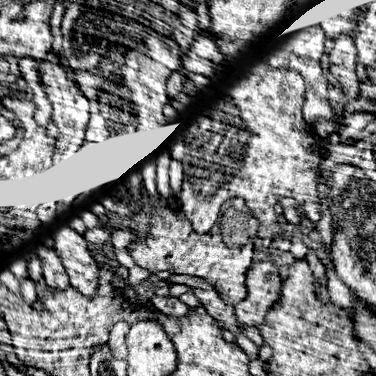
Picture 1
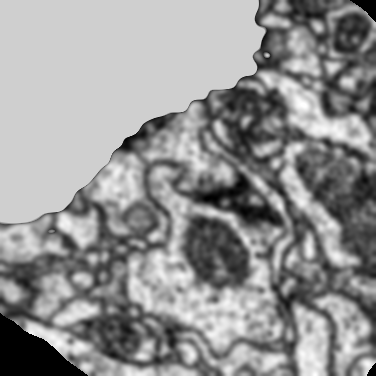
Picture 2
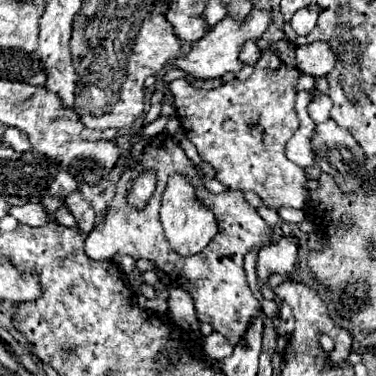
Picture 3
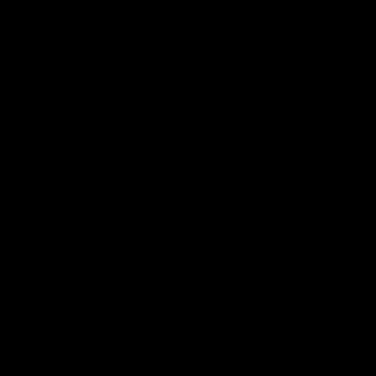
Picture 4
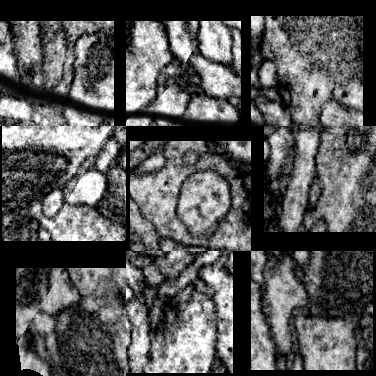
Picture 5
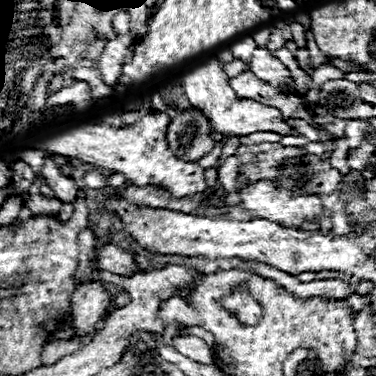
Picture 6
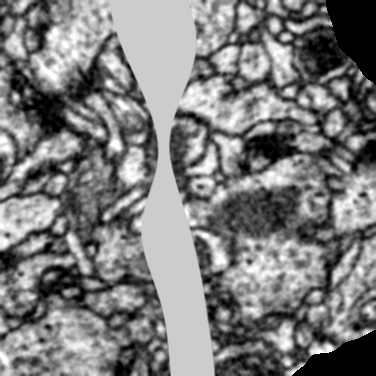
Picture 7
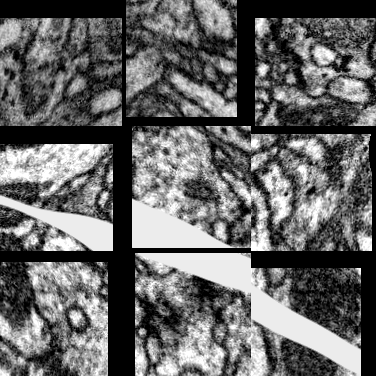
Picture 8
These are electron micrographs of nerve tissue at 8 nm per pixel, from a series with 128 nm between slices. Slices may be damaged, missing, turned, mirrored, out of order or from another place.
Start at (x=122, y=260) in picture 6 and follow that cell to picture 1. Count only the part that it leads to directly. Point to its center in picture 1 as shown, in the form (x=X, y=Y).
(x=265, y=284)

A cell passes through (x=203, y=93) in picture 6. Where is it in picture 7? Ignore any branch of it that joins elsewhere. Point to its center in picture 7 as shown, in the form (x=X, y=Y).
(x=238, y=113)

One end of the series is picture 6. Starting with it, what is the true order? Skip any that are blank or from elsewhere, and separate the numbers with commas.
6, 7, 1, 2, 3, 5, 8

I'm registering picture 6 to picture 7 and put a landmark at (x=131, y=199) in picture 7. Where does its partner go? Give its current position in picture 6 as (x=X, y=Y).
(x=153, y=162)

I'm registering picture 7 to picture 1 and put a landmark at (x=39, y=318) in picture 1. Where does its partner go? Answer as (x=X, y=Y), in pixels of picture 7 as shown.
(x=13, y=90)

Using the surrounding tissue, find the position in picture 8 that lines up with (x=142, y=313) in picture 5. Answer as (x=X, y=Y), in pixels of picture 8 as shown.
(x=152, y=342)

